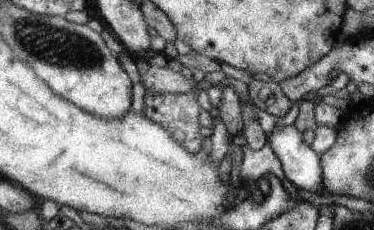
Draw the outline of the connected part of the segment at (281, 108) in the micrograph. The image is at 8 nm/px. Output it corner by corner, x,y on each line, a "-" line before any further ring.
254,79
248,87
249,98
256,107
264,112
282,118
293,108
290,99
274,79
264,81

